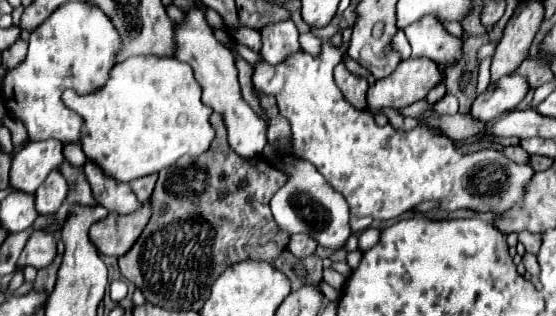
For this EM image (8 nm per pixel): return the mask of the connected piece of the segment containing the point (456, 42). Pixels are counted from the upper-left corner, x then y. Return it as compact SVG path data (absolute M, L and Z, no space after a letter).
M423 16L423 20L409 24L403 32L413 48L411 56L427 56L435 60L441 70L447 68L449 60L461 56L461 40L447 34L437 20L431 20L431 16Z

